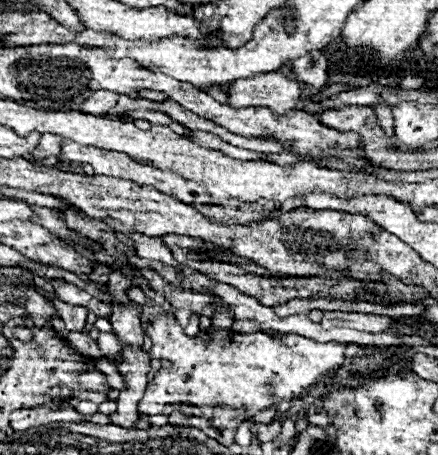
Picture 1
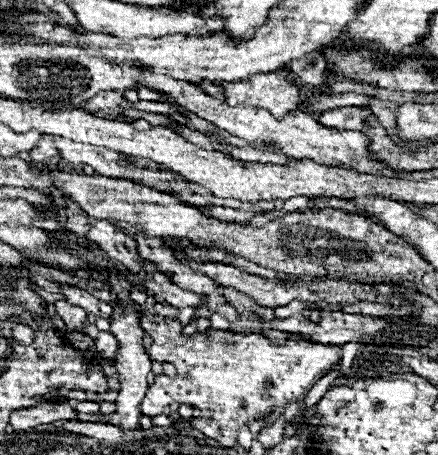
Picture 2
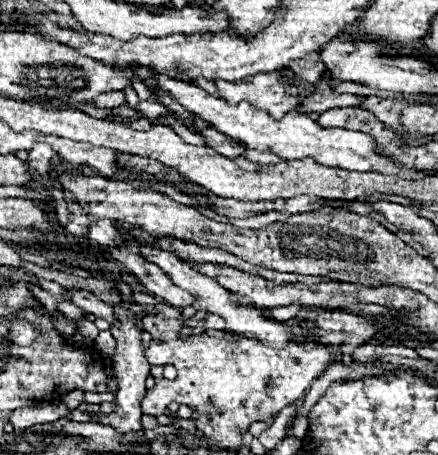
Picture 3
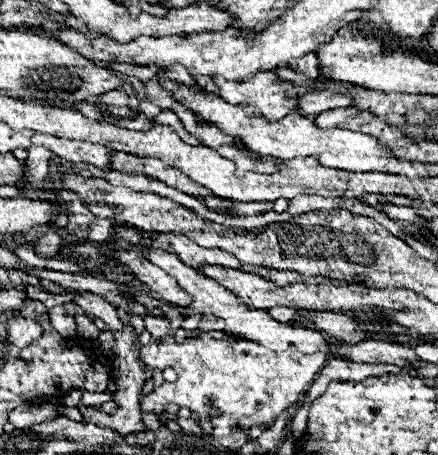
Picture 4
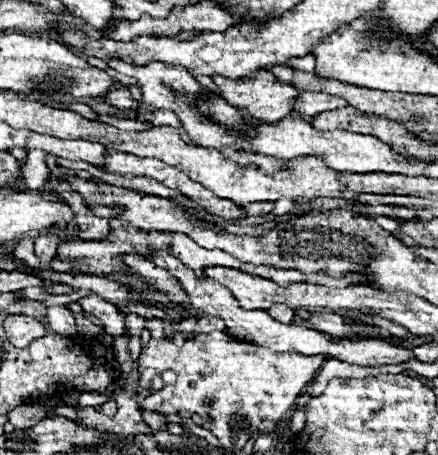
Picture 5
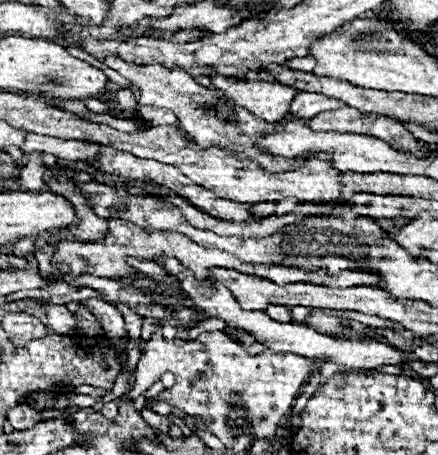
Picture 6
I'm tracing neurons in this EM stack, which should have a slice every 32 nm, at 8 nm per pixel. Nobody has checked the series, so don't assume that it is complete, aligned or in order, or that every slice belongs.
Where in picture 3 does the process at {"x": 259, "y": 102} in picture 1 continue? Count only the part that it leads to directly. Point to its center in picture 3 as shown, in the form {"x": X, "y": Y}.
{"x": 268, "y": 92}

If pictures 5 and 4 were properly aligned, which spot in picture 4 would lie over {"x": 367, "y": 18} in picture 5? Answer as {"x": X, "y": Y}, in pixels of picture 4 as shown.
{"x": 367, "y": 18}

